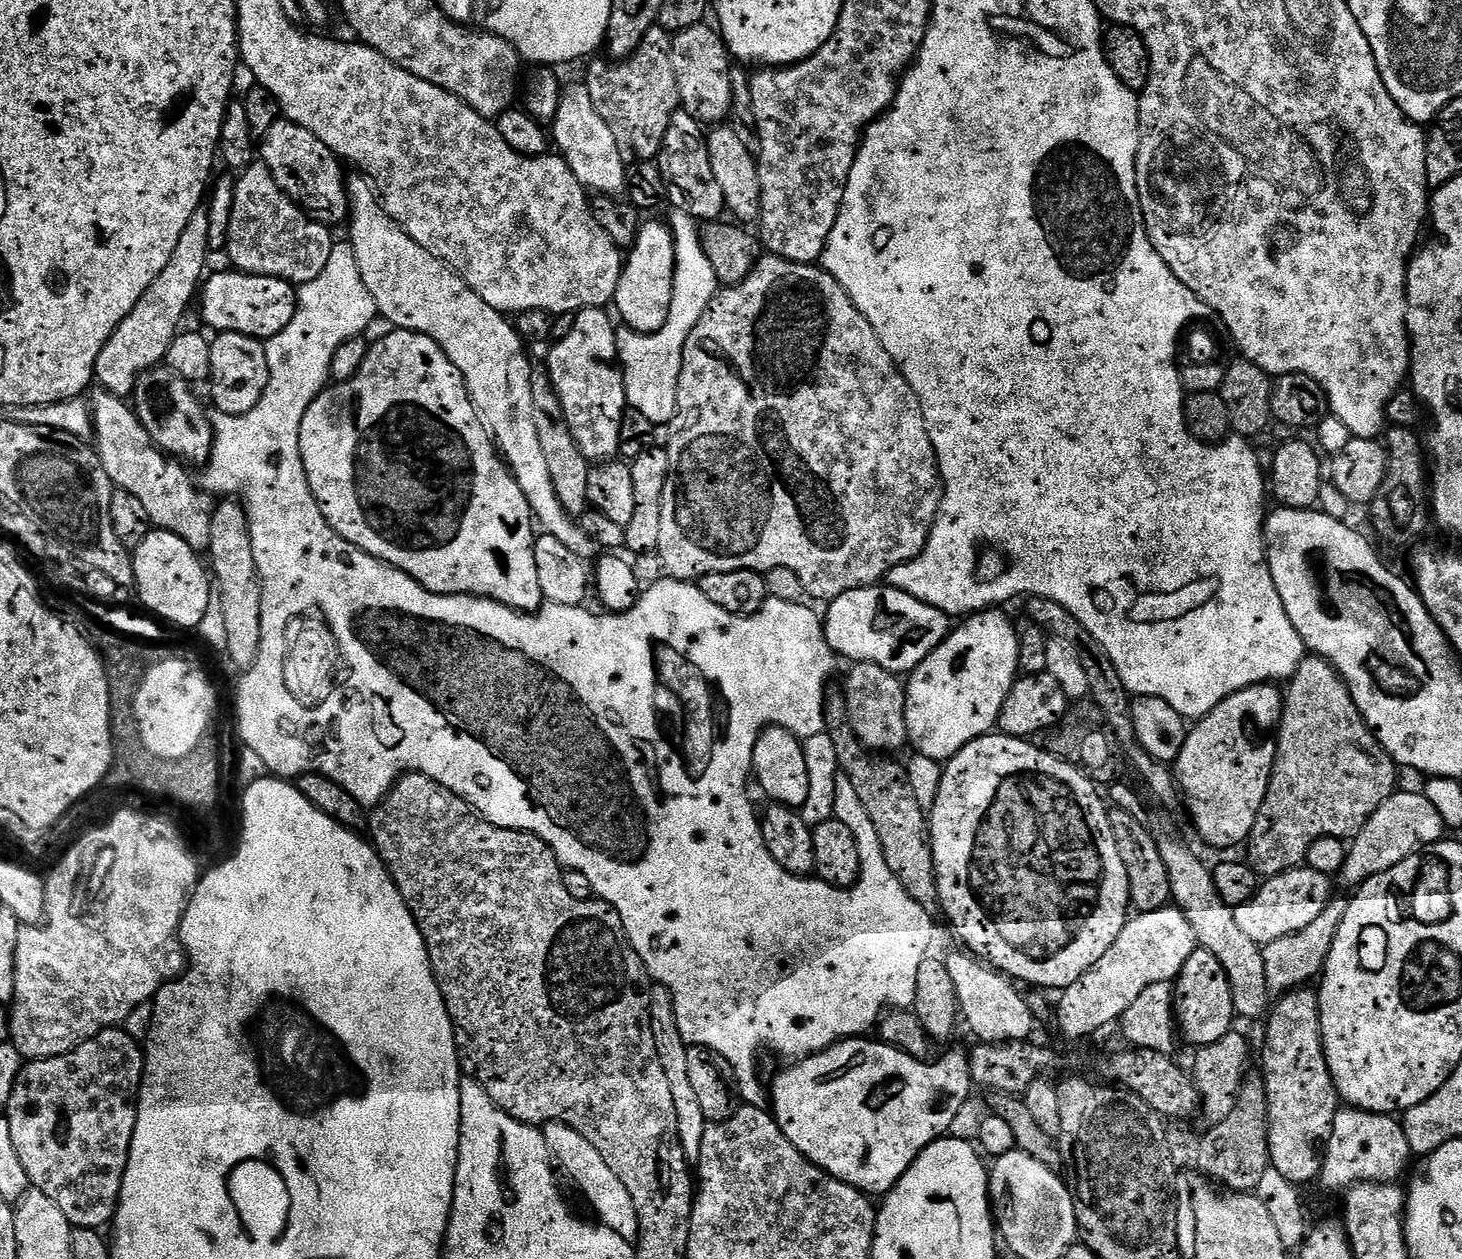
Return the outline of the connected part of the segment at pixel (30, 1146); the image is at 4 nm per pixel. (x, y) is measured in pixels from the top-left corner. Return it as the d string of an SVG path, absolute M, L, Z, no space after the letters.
M123 1027L105 1028L94 1038L82 1042L73 1052L67 1052L54 1058L45 1060L29 1060L23 1065L17 1080L14 1082L13 1092L10 1094L6 1107L10 1138L14 1142L14 1150L18 1150L18 1158L28 1175L28 1183L35 1191L46 1194L46 1198L54 1198L54 1202L61 1208L62 1214L72 1224L73 1228L95 1228L104 1230L116 1219L116 1207L120 1204L120 1191L124 1185L124 1175L128 1169L128 1155L136 1129L136 1110L140 1107L140 1087L144 1084L144 1070L146 1067L146 1052L141 1041L135 1040Z

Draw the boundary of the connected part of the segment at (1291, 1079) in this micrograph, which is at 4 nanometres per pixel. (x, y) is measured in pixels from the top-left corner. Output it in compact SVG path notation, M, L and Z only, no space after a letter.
M1311 987L1295 988L1294 991L1288 992L1286 995L1279 997L1271 1005L1270 1011L1266 1017L1264 1028L1264 1053L1260 1056L1260 1064L1264 1084L1266 1086L1266 1094L1268 1095L1268 1145L1270 1146L1270 1158L1272 1159L1271 1167L1278 1170L1278 1174L1282 1174L1282 1178L1286 1178L1290 1183L1297 1186L1305 1186L1317 1179L1320 1174L1320 1167L1324 1164L1324 1151L1328 1148L1330 1142L1330 1134L1334 1126L1334 1118L1338 1111L1338 1097L1336 1095L1336 1087L1332 1081L1332 1075L1328 1069L1328 1063L1324 1057L1324 1043L1322 1042L1322 1030L1320 1029L1320 997Z

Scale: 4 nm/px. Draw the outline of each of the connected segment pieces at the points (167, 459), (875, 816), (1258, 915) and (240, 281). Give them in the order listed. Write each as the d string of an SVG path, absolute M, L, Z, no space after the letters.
M103 390L93 391L91 396L94 447L113 485L139 498L159 531L178 534L198 554L207 553L212 547L212 512L204 505L201 489L192 485L187 467L153 444L135 411L121 397Z
M843 691L827 693L824 726L828 737L834 742L841 773L849 776L859 801L862 806L866 806L866 814L870 814L870 822L874 822L874 830L878 830L878 838L882 838L886 864L890 866L898 882L902 882L906 894L910 894L910 898L914 898L914 902L918 902L918 906L922 906L922 910L926 910L932 917L939 917L942 909L932 853L930 820L918 804L913 787L910 786L907 767L903 763L895 764L892 761L895 759L887 755L873 752L859 740L848 720L848 701Z
M1307 866L1267 877L1256 889L1254 898L1238 909L1242 931L1261 946L1278 942L1278 938L1286 938L1286 934L1298 934L1298 930L1310 926L1310 922L1314 922L1314 918L1318 918L1318 914L1322 914L1322 910L1326 910L1328 903L1334 899L1332 883L1333 877Z
M227 271L216 272L213 276L211 273L203 281L202 295L198 300L198 308L200 304L200 312L204 315L205 322L213 328L213 333L237 332L268 342L282 330L286 330L286 326L290 326L296 313L297 285L282 278Z

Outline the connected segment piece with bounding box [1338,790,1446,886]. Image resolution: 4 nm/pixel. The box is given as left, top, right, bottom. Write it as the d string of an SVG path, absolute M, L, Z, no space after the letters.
M1397 790L1390 799L1382 802L1382 806L1378 806L1378 810L1374 810L1360 833L1351 837L1344 864L1338 873L1339 879L1344 879L1351 886L1365 884L1370 878L1390 870L1390 866L1398 866L1398 862L1410 858L1410 854L1414 854L1419 848L1437 844L1445 836L1446 827L1442 815L1438 814L1438 810L1427 800L1423 791Z

